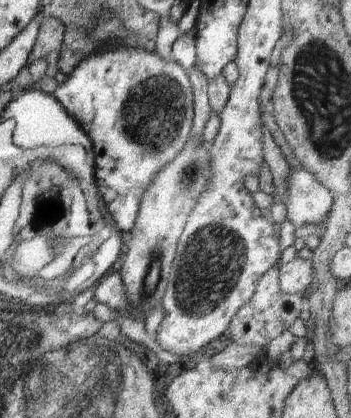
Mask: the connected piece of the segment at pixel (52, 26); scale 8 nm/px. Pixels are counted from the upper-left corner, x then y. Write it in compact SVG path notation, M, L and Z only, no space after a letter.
M54 17L41 18L39 33L34 43L33 49L30 51L30 62L45 58L50 52L58 52L61 50L64 38L65 26Z

